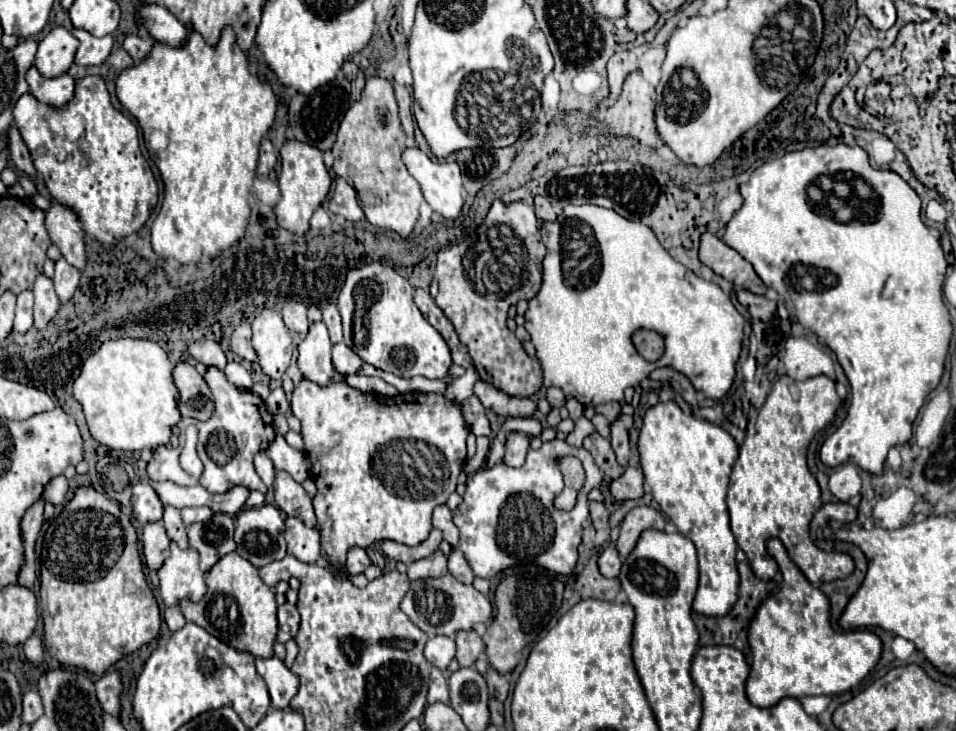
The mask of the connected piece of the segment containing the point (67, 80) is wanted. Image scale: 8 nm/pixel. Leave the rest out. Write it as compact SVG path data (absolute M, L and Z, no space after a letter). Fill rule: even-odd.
M35 67L27 71L27 83L31 87L31 93L51 107L63 107L73 99L75 93L75 79L71 75L61 75L55 79L45 79Z

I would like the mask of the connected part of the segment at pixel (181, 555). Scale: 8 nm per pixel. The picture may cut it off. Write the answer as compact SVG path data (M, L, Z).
M171 543L171 555L157 571L157 575L165 607L177 605L181 599L197 603L197 599L205 595L205 579L203 571L199 569L197 551L193 551L193 547L179 549L177 543Z

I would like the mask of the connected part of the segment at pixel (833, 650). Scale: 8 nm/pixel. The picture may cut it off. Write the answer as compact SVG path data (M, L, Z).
M771 539L767 549L779 565L783 585L757 609L749 627L749 645L753 653L753 665L747 679L749 701L755 707L767 709L785 697L835 695L859 685L881 659L881 639L871 631L833 631L829 623L831 603L825 593L805 579L779 539Z

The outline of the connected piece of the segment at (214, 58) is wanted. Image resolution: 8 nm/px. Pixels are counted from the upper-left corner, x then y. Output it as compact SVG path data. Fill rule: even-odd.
M231 27L223 29L217 47L209 47L197 31L191 31L187 43L177 49L155 43L145 61L125 69L117 77L117 99L137 119L143 137L149 137L157 129L169 137L167 149L159 151L155 161L165 185L165 197L151 225L151 249L163 259L197 265L203 257L213 259L219 251L235 245L245 235L259 143L275 121L277 97L269 83L249 73L247 57L235 45Z

